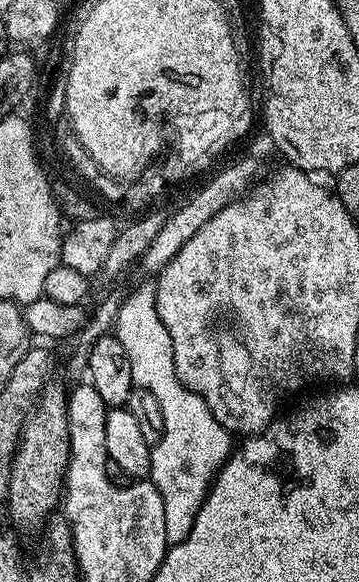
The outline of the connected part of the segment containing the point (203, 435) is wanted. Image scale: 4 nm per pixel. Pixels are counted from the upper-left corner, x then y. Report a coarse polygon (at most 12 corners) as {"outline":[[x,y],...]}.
{"outline":[[168,331],[124,339],[161,405],[150,483],[169,544],[194,529],[234,443],[178,376]]}

